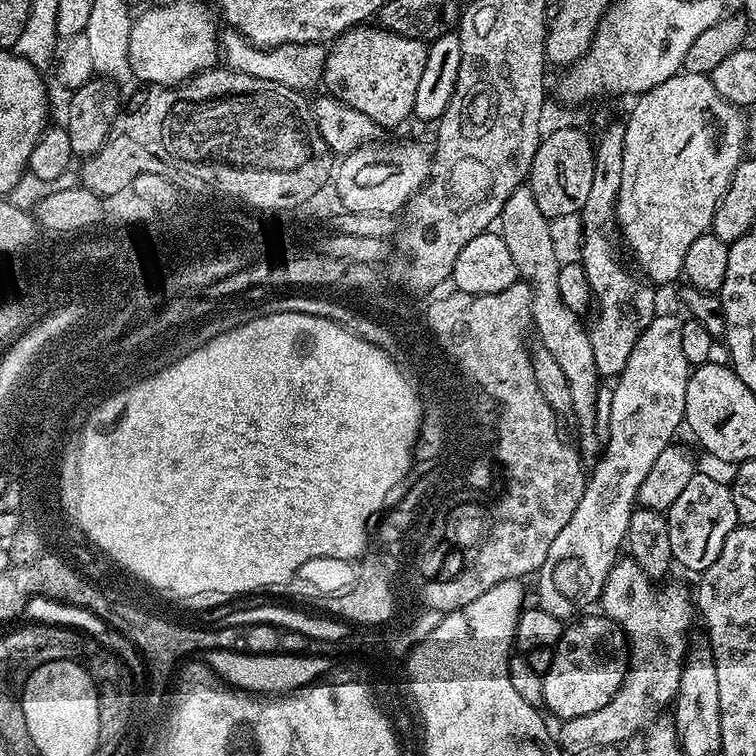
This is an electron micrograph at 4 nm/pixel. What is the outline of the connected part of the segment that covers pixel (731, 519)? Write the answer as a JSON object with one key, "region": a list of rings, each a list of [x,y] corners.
{"region":[[[704,470],[697,471],[690,482],[686,482],[682,494],[669,506],[666,515],[673,561],[677,565],[681,564],[688,572],[696,572],[695,574],[702,574],[708,568],[716,567],[722,554],[722,545],[738,527],[738,510],[734,506],[731,487],[707,476]]]}

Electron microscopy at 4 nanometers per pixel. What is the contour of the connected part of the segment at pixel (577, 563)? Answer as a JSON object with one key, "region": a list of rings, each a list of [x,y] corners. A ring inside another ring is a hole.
{"region":[[[657,314],[650,326],[642,330],[638,342],[634,342],[634,350],[630,350],[630,358],[612,388],[610,402],[610,426],[608,439],[602,448],[602,455],[595,461],[590,475],[587,477],[584,493],[578,502],[578,510],[566,526],[554,538],[546,559],[536,573],[538,588],[537,605],[547,613],[563,620],[573,619],[586,606],[597,603],[604,591],[605,580],[609,570],[619,557],[618,550],[625,543],[630,518],[637,507],[637,496],[642,481],[658,462],[658,454],[673,443],[675,434],[685,423],[684,407],[686,406],[686,382],[690,375],[690,365],[686,354],[682,354],[682,326],[684,320],[676,316]]]}

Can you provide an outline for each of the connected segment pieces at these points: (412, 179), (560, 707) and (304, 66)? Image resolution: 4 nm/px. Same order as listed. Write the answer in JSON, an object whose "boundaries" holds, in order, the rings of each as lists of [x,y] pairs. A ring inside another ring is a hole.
{"boundaries":[[[[388,140],[361,144],[359,148],[347,153],[340,164],[340,169],[335,169],[334,184],[336,192],[340,195],[343,207],[350,211],[365,211],[371,214],[384,214],[396,216],[404,205],[422,185],[427,184],[432,175],[432,157],[429,149],[423,148],[416,140]]],[[[603,614],[588,615],[579,617],[565,627],[562,638],[553,649],[550,670],[542,679],[543,705],[546,710],[548,708],[561,721],[581,717],[583,714],[592,714],[608,705],[611,698],[622,686],[624,675],[628,672],[630,649],[619,624]]],[[[225,27],[219,31],[219,49],[225,67],[232,71],[250,74],[263,81],[278,82],[292,91],[306,92],[323,75],[327,49],[321,44],[288,43],[269,49],[255,48],[235,29]]]]}

